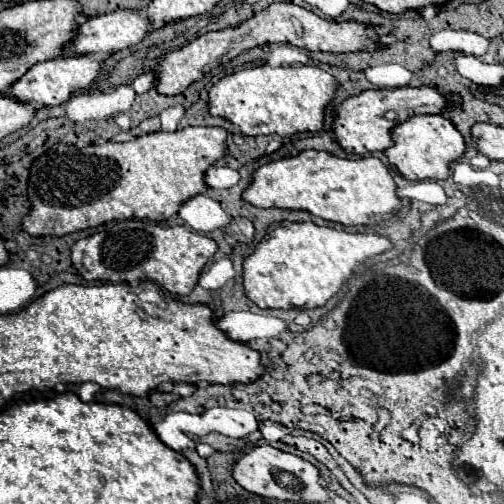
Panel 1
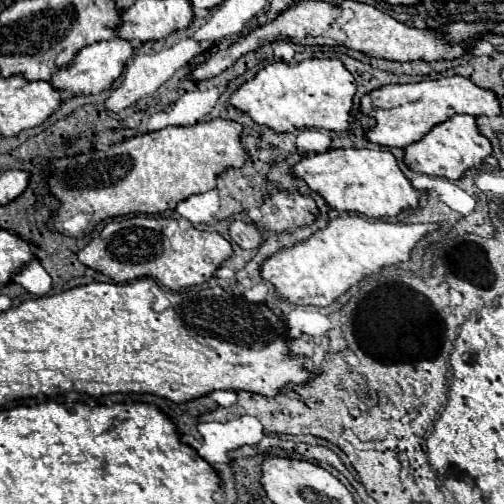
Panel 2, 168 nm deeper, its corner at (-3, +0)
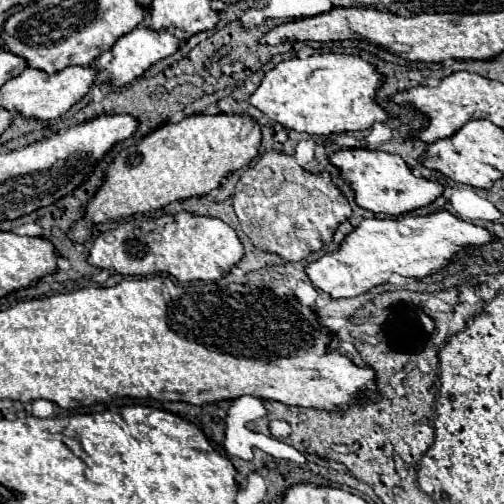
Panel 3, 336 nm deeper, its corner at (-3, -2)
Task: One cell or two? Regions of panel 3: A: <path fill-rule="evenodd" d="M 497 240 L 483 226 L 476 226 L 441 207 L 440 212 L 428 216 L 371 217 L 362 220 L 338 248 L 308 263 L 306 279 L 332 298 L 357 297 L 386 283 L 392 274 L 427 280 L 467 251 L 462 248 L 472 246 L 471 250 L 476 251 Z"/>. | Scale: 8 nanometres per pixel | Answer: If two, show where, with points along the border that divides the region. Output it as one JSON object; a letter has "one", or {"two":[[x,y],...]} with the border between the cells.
{"A":"one"}

